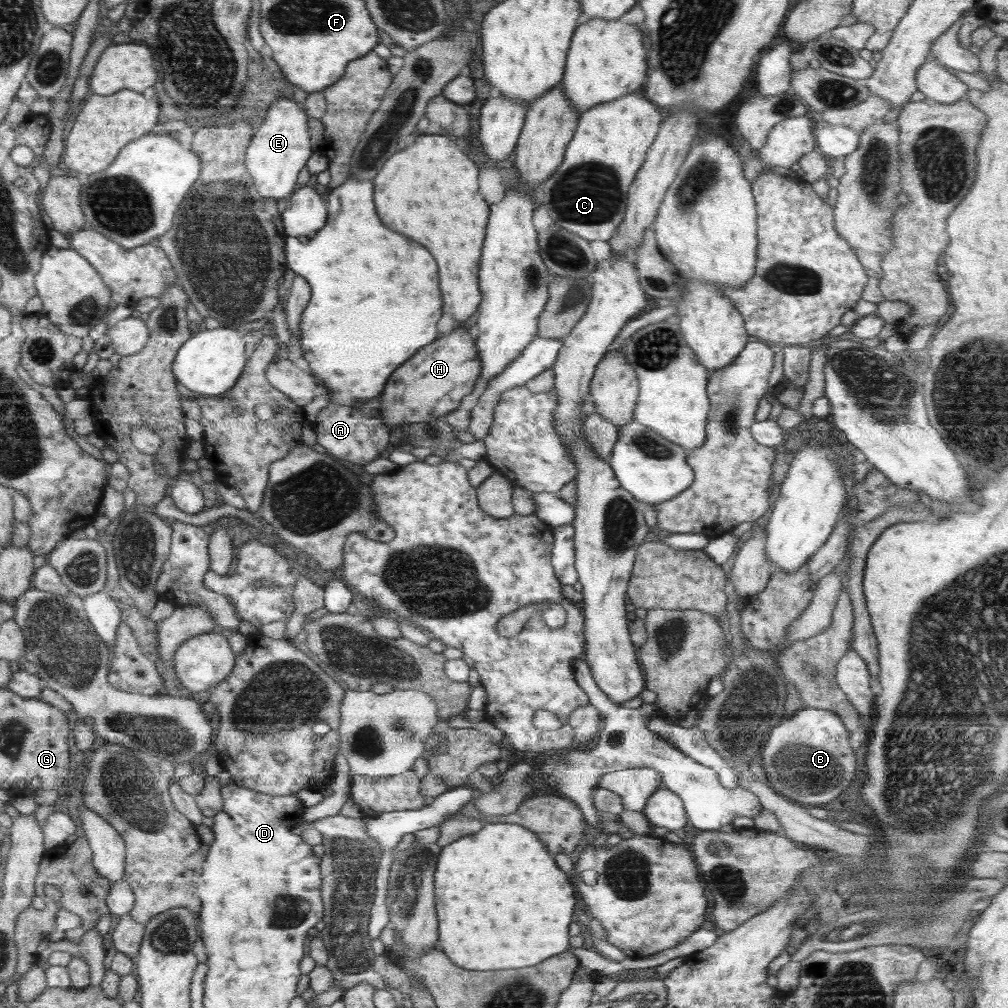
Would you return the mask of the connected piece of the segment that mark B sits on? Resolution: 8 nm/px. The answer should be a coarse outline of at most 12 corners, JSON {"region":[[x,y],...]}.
{"region":[[807,707],[762,750],[765,783],[814,807],[854,778],[837,714]]}

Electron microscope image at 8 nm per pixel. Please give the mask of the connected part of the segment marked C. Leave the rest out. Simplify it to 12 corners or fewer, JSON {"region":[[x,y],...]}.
{"region":[[636,91],[581,114],[532,194],[606,243],[662,122]]}

